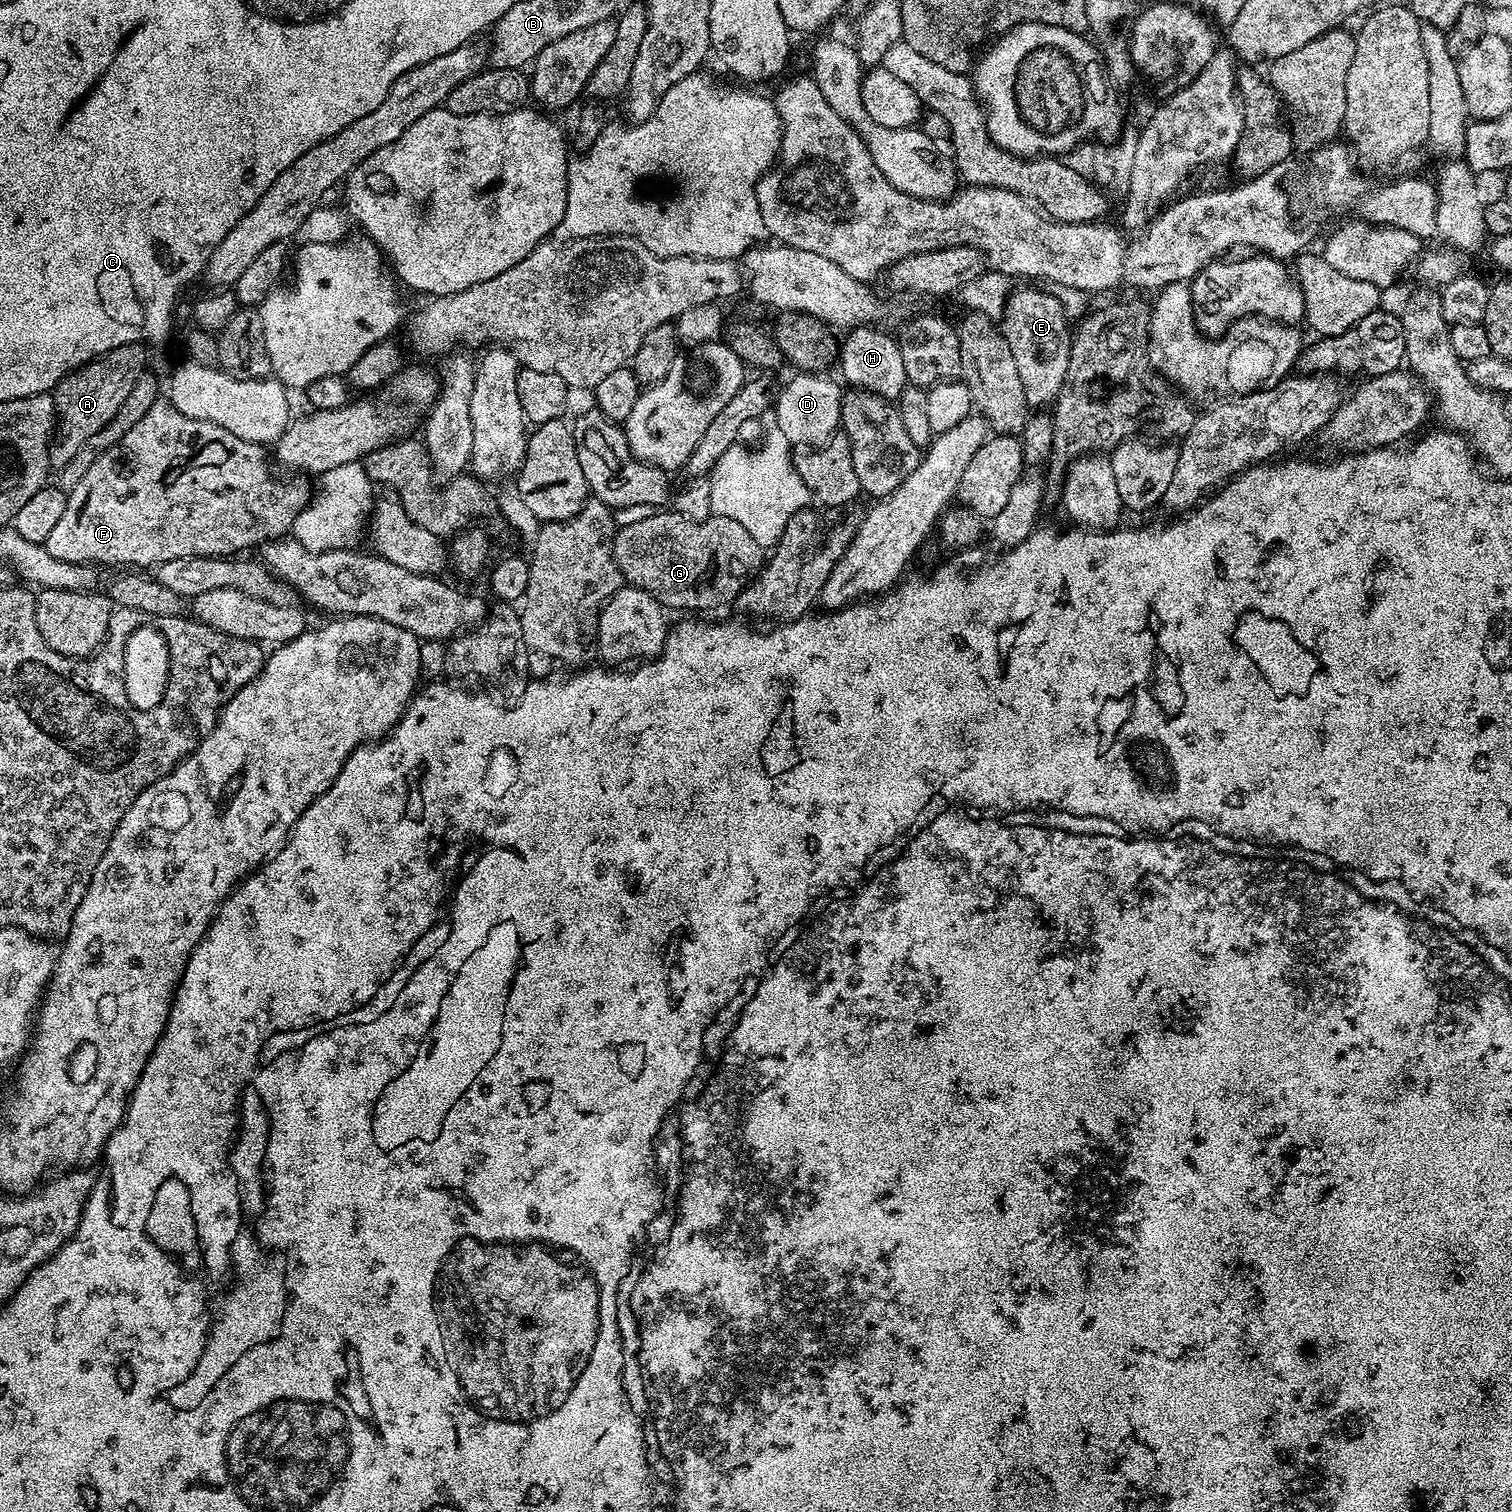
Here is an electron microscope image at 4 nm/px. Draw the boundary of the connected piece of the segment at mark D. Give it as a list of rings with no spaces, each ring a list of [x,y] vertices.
[[[800,372],[785,388],[779,389],[774,402],[779,435],[787,436],[792,442],[805,440],[808,446],[823,446],[837,435],[842,424],[842,395],[830,377],[828,374]]]

